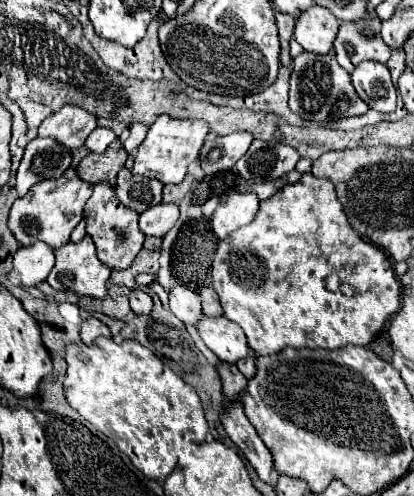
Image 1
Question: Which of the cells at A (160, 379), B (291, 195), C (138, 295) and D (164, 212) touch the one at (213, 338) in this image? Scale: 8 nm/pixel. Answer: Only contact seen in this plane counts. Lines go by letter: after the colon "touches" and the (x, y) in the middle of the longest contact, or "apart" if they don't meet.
A: apart
B: touches (240, 328)
C: apart
D: apart

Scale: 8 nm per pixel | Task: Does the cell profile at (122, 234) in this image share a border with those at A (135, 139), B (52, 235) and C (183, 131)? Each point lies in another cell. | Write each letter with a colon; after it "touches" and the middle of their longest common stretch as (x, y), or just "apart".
A: apart
B: touches (86, 201)
C: apart

